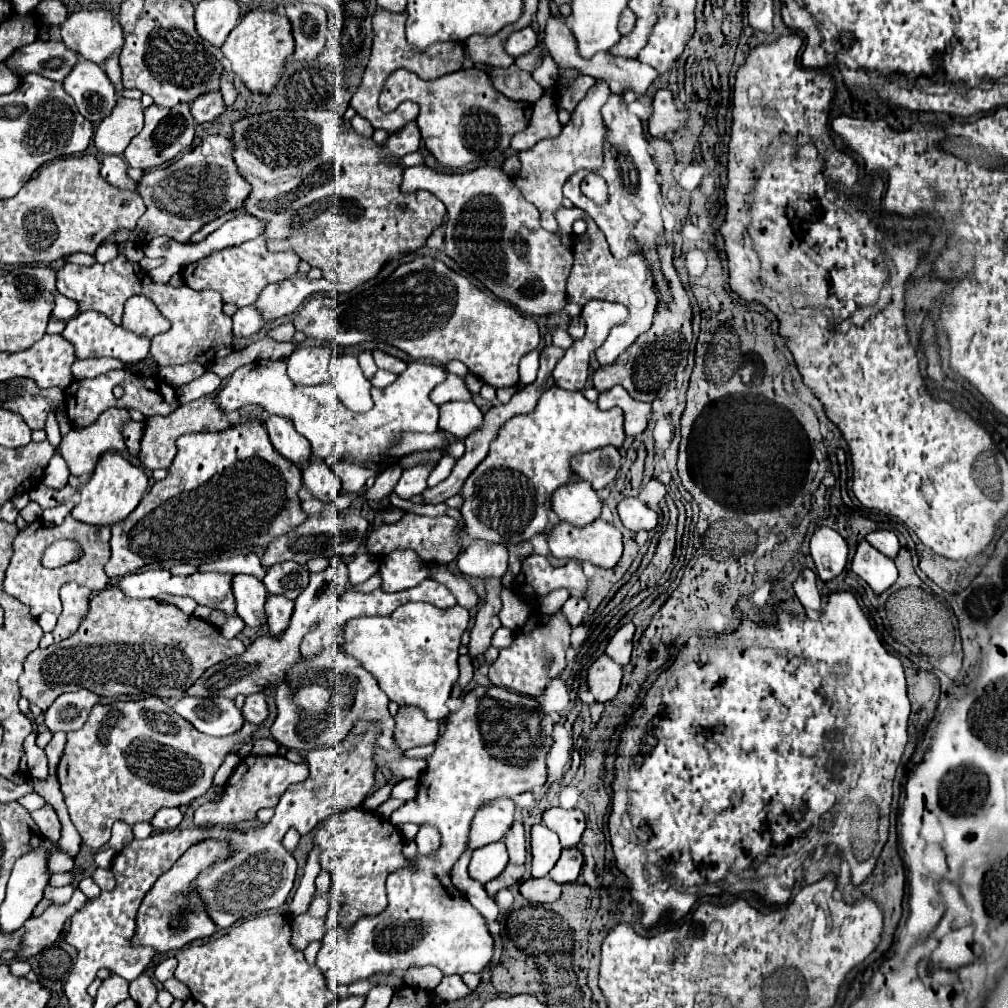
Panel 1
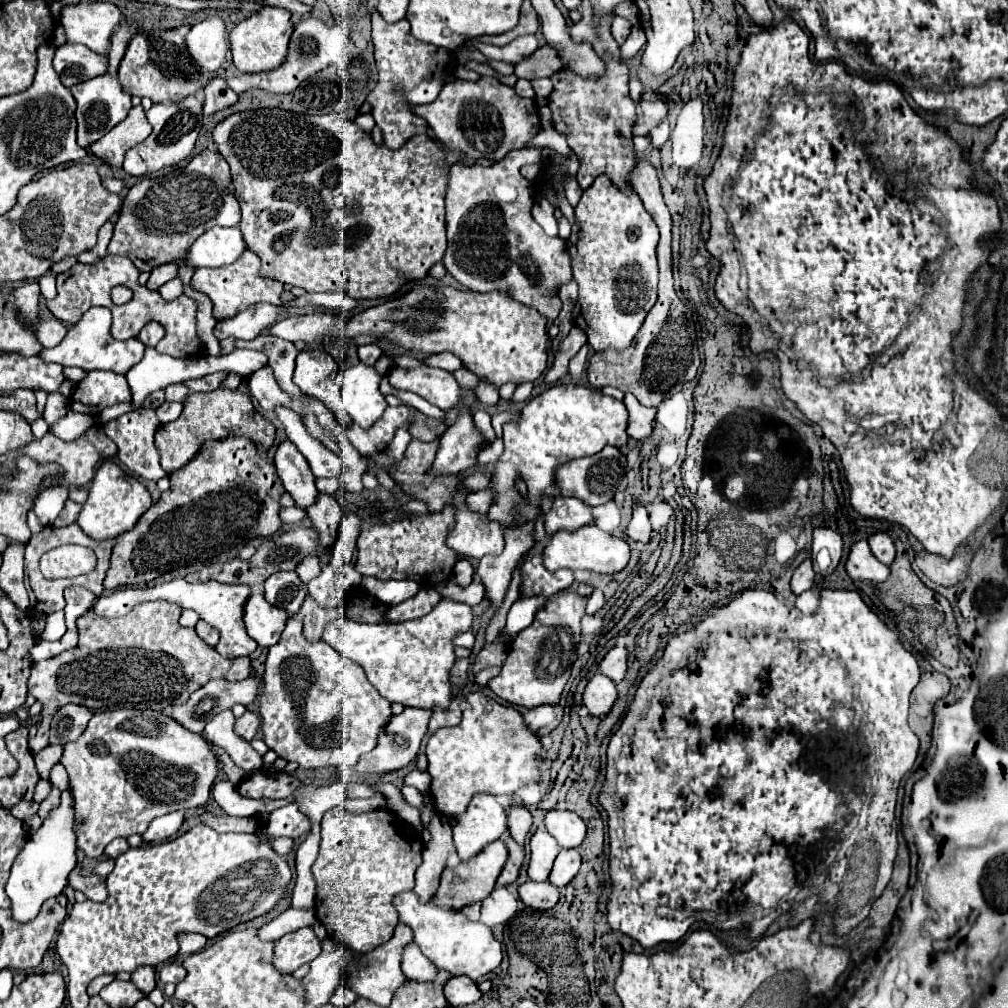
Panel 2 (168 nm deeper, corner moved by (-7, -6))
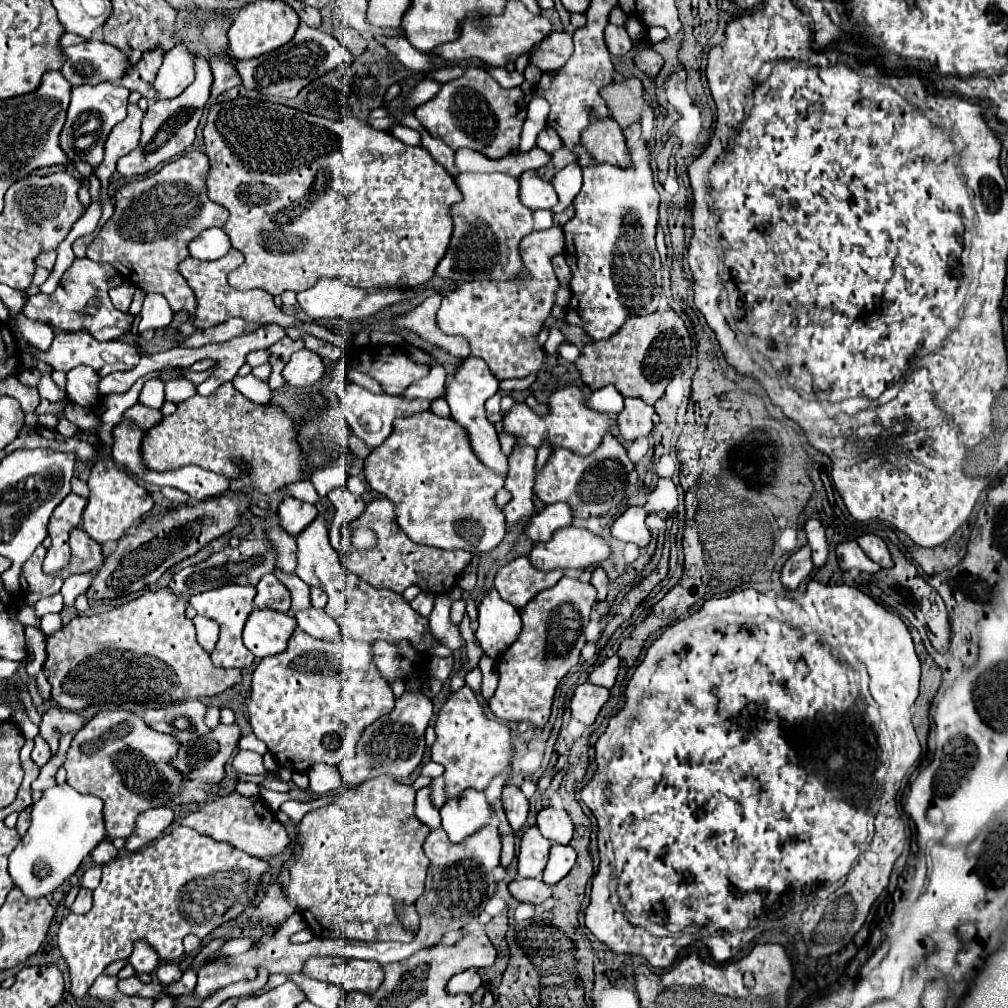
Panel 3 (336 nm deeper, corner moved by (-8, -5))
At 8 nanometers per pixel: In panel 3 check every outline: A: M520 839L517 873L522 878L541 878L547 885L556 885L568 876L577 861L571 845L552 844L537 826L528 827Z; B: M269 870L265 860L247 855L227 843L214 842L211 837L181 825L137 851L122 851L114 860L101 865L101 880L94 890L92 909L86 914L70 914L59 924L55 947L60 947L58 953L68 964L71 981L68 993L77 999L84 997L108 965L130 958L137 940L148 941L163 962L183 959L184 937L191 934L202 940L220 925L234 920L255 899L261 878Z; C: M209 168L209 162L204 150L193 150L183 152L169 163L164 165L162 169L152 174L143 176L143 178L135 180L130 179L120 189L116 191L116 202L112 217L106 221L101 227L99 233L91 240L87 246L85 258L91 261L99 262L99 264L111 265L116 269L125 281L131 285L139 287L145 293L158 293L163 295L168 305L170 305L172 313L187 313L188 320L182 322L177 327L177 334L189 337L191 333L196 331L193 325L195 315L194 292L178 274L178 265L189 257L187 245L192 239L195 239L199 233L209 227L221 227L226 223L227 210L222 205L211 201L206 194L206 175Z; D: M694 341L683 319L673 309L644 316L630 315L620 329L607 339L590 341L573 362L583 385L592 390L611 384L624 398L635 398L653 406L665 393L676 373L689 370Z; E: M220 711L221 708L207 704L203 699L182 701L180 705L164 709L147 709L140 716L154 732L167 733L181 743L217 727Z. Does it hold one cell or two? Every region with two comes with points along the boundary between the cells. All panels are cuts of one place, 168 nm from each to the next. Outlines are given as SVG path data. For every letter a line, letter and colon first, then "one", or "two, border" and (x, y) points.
A: two, border (552, 844), (549, 848), (541, 877)
B: one
C: one
D: one
E: two, border (207, 704), (202, 715), (202, 721), (210, 728)

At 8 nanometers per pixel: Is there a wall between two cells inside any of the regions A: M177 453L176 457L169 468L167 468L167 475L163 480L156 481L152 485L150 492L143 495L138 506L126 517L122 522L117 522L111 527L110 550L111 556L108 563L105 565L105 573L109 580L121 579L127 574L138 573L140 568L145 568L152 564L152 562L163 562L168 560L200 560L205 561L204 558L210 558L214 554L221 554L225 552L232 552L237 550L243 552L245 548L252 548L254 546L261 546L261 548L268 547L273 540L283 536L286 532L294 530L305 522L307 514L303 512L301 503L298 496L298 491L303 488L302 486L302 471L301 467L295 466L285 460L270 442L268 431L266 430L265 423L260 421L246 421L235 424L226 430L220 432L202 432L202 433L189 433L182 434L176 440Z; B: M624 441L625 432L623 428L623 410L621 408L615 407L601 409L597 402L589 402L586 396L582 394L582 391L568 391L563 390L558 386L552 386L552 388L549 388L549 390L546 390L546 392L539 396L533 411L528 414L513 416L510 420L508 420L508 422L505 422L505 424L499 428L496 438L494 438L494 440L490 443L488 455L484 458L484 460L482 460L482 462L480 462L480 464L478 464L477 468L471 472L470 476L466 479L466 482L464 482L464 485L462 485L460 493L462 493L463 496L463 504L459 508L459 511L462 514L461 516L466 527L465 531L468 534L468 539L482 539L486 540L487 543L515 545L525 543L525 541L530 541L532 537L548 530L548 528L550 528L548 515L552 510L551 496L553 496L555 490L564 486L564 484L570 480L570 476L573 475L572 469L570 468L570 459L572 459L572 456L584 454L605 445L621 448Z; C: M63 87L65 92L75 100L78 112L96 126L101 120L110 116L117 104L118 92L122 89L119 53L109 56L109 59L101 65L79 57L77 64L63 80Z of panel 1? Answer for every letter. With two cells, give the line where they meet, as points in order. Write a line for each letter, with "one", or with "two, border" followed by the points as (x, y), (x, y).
A: one
B: one
C: two, border (101, 65), (107, 77), (118, 91)

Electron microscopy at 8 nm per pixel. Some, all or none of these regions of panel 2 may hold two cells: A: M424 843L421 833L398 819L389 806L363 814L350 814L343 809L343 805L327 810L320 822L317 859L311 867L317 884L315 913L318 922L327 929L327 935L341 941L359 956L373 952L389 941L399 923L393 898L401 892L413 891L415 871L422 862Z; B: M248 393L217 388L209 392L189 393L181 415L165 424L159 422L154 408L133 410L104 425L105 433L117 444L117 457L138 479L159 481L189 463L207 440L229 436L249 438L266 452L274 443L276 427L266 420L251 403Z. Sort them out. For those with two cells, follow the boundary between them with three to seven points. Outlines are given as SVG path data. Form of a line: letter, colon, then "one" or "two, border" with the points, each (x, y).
A: one
B: two, border (162, 424), (155, 430), (153, 442), (159, 456), (160, 466), (167, 475)

